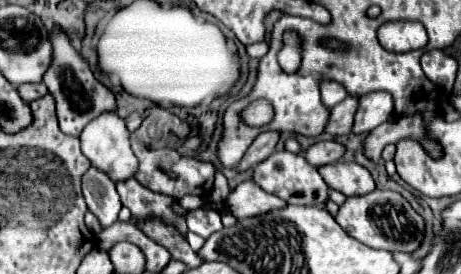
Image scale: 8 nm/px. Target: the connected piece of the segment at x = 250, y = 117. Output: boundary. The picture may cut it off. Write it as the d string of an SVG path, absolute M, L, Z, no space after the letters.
M259 100L259 104L251 104L251 108L241 116L247 124L265 124L271 120L271 104L267 104L267 100Z

